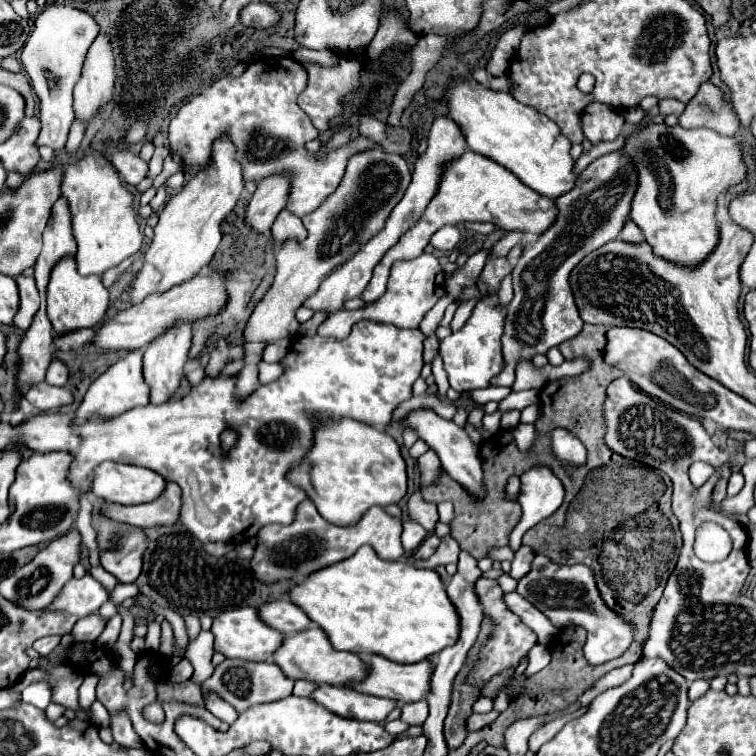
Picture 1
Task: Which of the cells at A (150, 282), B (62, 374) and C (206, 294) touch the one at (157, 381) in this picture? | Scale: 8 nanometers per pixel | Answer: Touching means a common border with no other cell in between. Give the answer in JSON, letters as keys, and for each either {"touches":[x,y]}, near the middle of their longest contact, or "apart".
{"A":"apart","B":"apart","C":{"touches":[165,332]}}

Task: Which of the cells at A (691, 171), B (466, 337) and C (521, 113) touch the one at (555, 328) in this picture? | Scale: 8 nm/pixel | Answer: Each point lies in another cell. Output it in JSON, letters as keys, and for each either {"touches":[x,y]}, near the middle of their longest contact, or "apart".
{"A":{"touches":[637,178]},"B":{"touches":[501,347]},"C":{"touches":[570,190]}}

